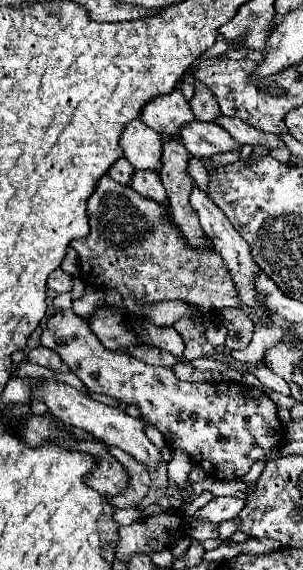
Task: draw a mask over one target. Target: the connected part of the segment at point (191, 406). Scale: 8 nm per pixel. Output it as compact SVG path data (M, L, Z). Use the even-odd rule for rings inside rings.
M73 310L49 318L41 344L55 350L91 392L137 404L141 416L157 426L171 450L185 450L195 464L217 480L245 476L253 462L271 456L285 442L277 406L263 390L235 382L183 382L171 368L151 366L123 352L107 350Z

